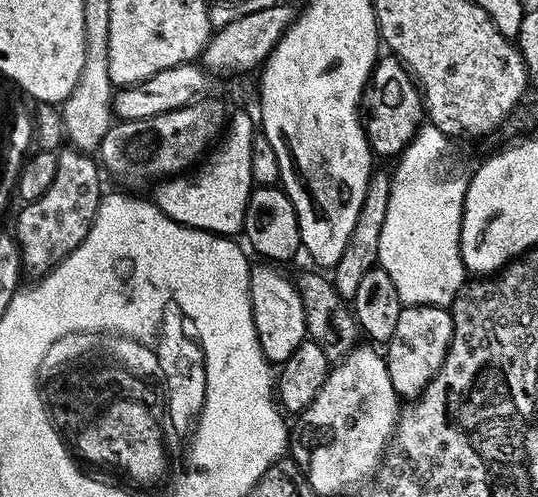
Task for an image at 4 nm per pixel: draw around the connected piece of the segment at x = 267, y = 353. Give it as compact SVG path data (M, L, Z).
M267 261L256 262L251 269L249 281L249 301L253 313L253 325L257 329L257 341L261 345L261 353L272 365L281 365L308 338L305 325L305 309L301 305L301 297L295 288L294 278L286 275L283 269Z

